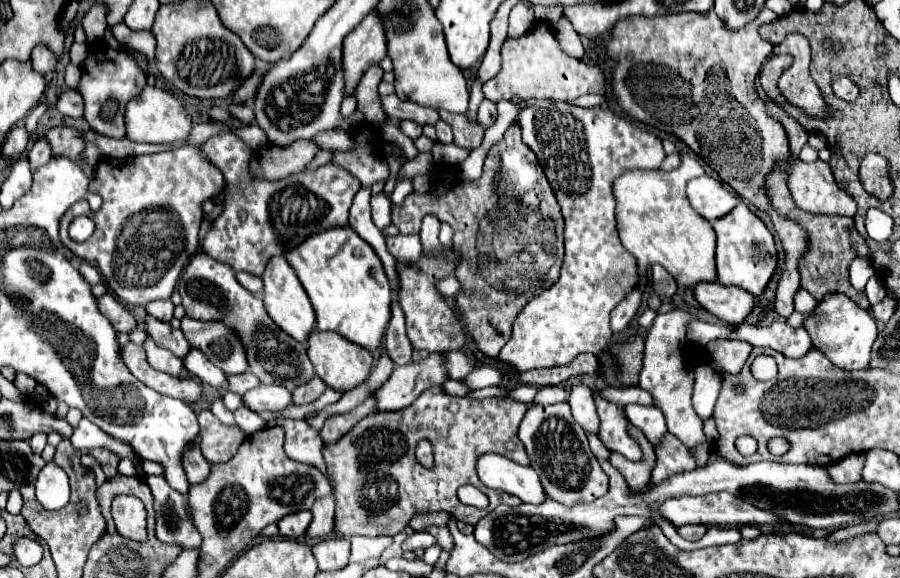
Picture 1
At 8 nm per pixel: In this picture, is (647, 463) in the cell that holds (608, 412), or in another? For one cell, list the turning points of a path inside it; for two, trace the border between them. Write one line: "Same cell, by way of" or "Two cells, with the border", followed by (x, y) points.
Two cells, with the border (611, 452), (618, 452), (633, 462), (642, 460), (643, 452), (641, 447), (627, 432), (629, 421)

